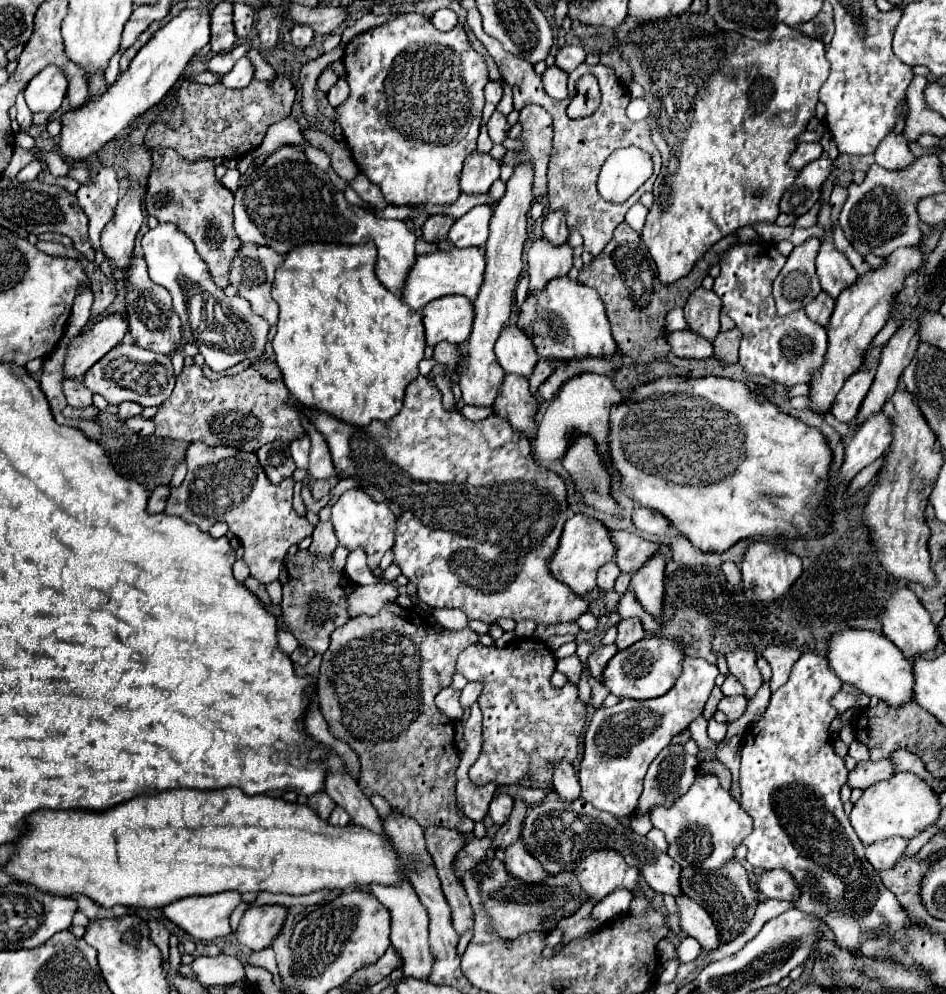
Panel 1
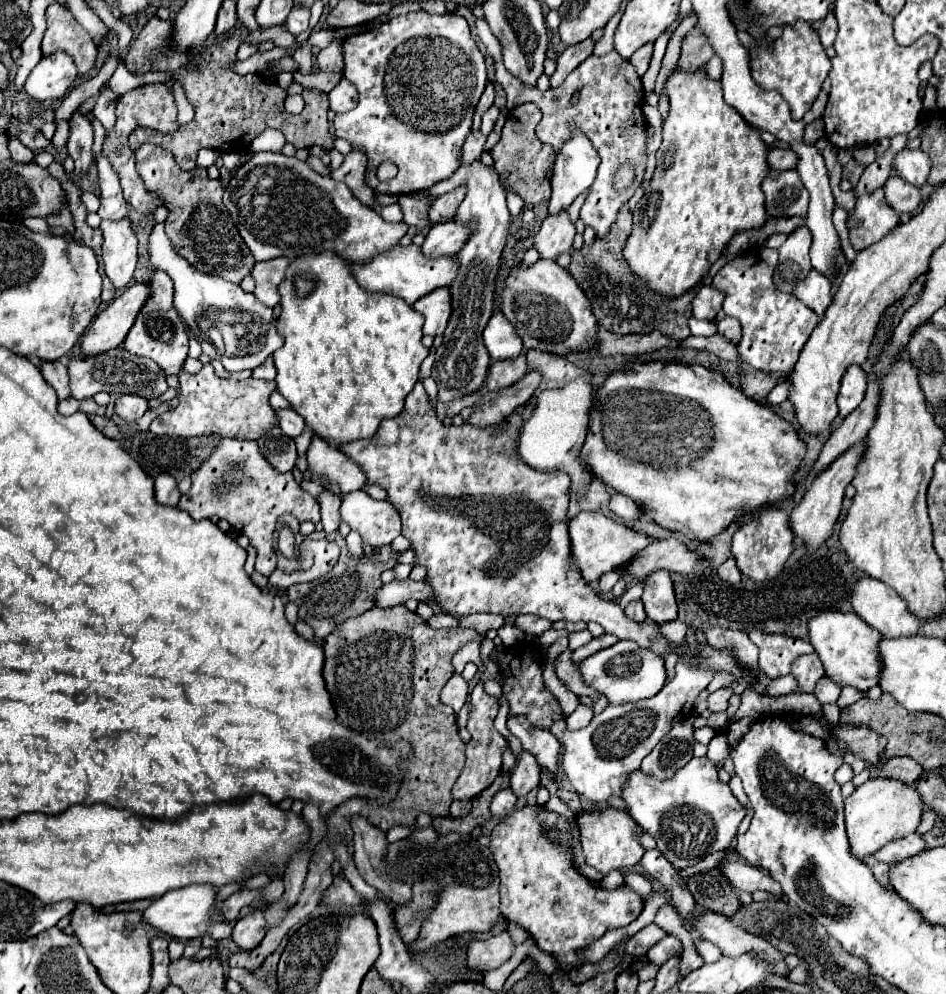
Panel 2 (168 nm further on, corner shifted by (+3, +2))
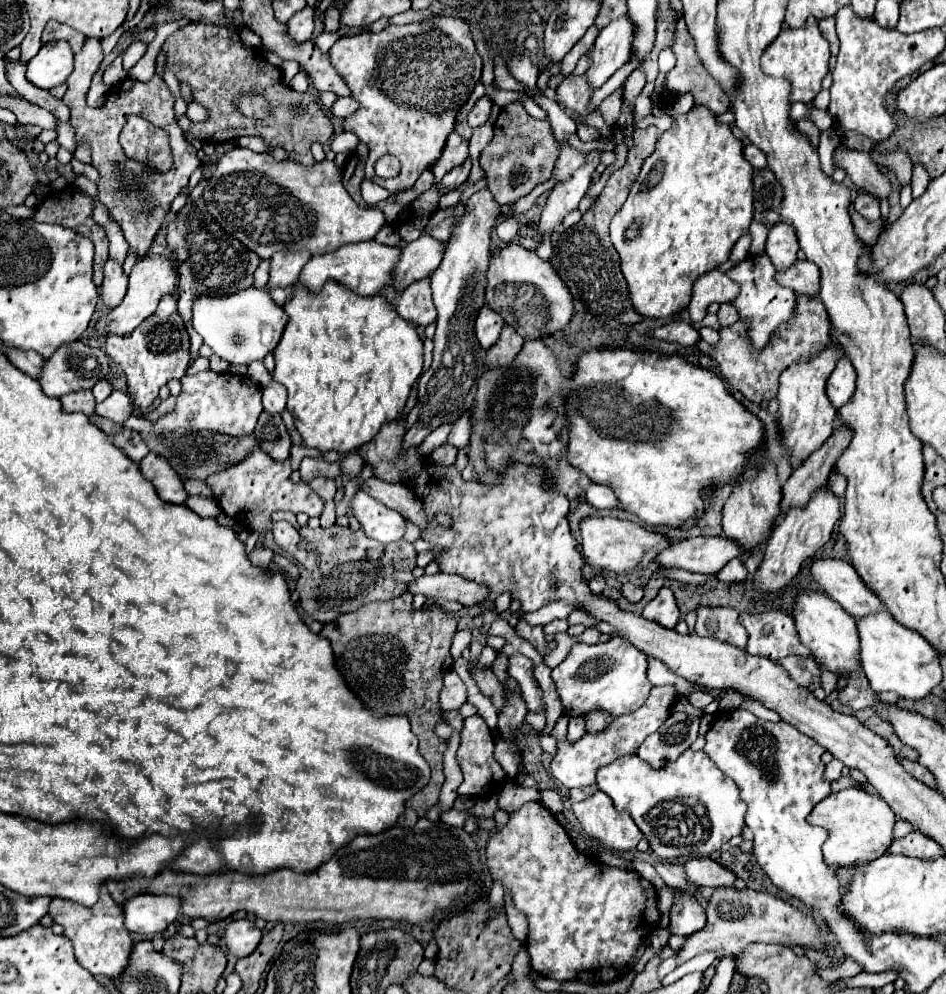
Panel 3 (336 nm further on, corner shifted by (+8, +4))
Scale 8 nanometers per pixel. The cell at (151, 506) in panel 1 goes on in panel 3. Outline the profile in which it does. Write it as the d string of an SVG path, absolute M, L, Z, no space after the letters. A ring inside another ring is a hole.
M149 451L145 460L141 460L139 467L143 476L153 482L161 500L171 502L171 504L183 504L187 500L187 492L183 488L181 478L155 452Z

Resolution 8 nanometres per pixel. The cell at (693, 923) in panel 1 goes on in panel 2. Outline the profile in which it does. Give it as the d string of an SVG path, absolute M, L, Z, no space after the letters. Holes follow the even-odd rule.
M704 912L704 914L696 916L694 926L696 926L698 934L704 940L714 942L722 950L724 956L738 958L742 954L752 954L752 956L764 960L768 966L772 966L772 974L784 976L784 978L790 974L790 968L786 966L782 952L778 952L764 938L758 938L758 936L742 930L740 926L734 926L734 922L730 922L726 916L714 914L714 912Z

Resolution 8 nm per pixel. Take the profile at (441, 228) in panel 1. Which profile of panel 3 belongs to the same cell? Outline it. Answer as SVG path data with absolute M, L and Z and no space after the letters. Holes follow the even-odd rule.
M467 158L467 160L465 160L461 166L453 168L451 172L447 172L447 174L445 174L445 178L441 180L441 184L443 184L445 188L453 190L453 188L461 186L461 184L467 180L467 176L469 176L469 170L471 170L471 160Z

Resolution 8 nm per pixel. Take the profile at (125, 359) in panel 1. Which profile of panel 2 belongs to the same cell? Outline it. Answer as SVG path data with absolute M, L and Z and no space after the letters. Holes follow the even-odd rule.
M114 348L108 352L102 352L92 358L80 358L80 360L70 360L68 364L68 376L70 376L70 394L76 400L92 398L98 392L108 392L108 394L142 394L142 398L154 398L160 396L168 390L166 376L154 362L148 358L138 358L134 354L126 354L122 348Z

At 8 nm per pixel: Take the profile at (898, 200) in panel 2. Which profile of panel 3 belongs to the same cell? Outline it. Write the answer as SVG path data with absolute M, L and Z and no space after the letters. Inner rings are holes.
M837 148L833 154L833 160L849 174L851 182L857 188L873 194L875 198L889 198L891 196L889 178L877 168L877 164L873 162L873 158L867 152Z

